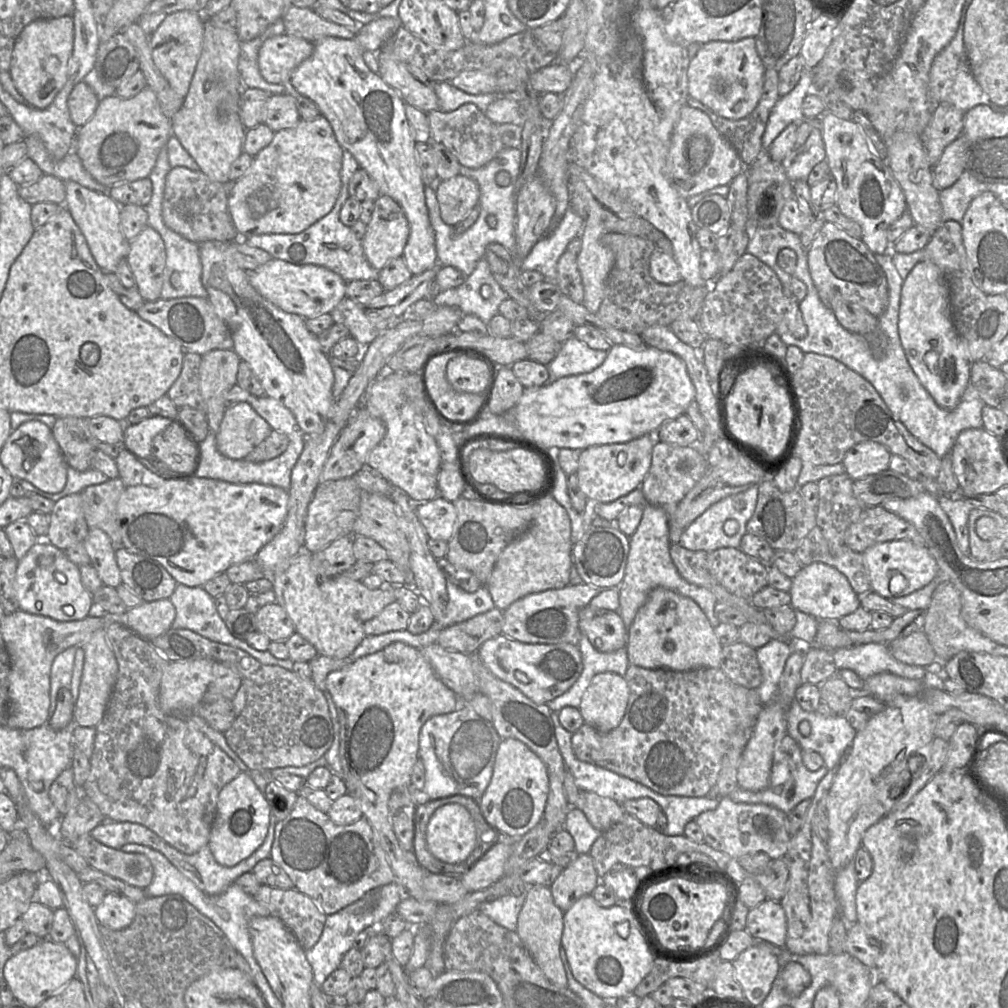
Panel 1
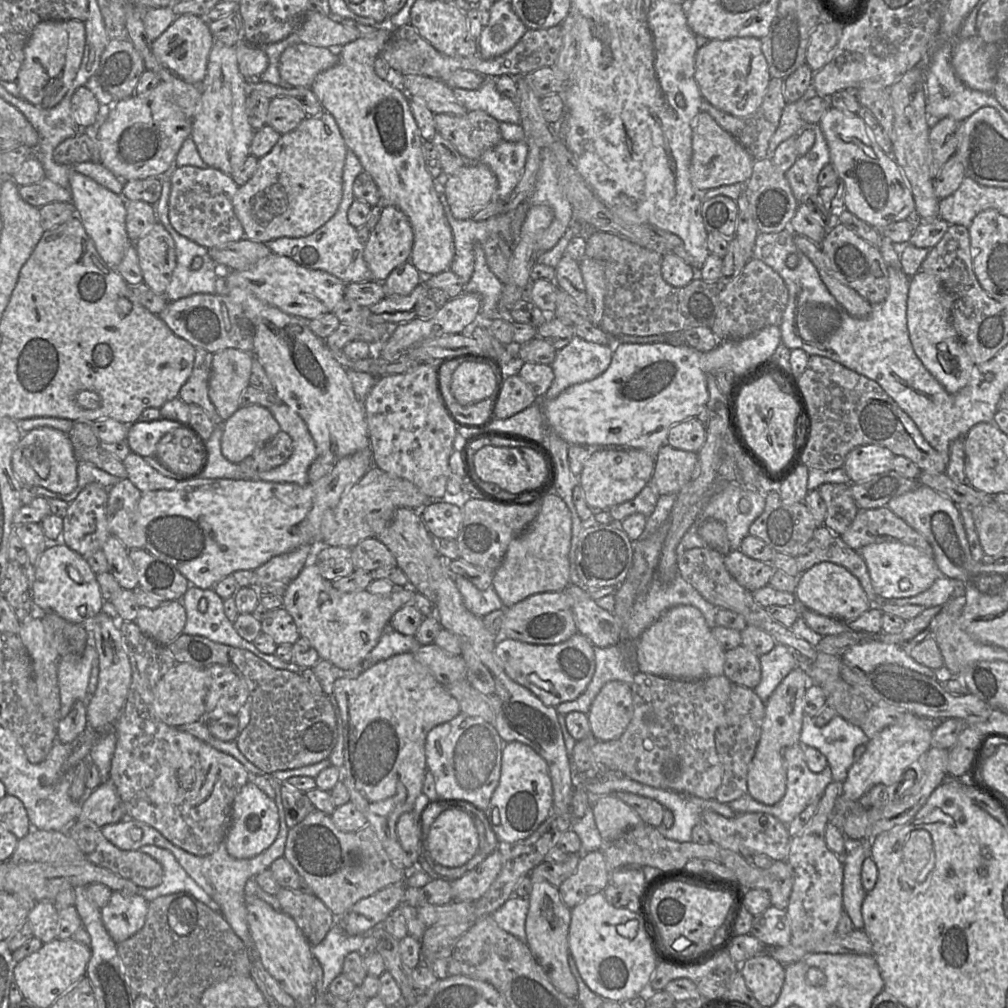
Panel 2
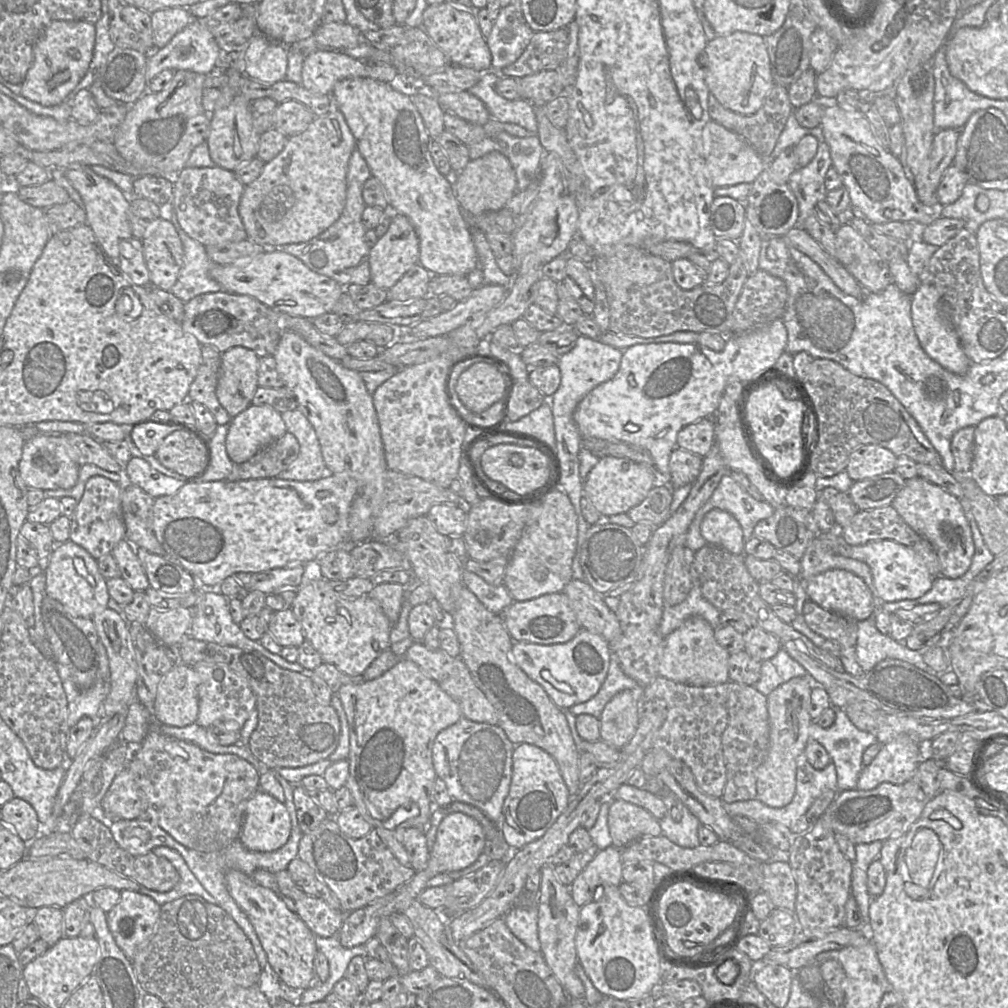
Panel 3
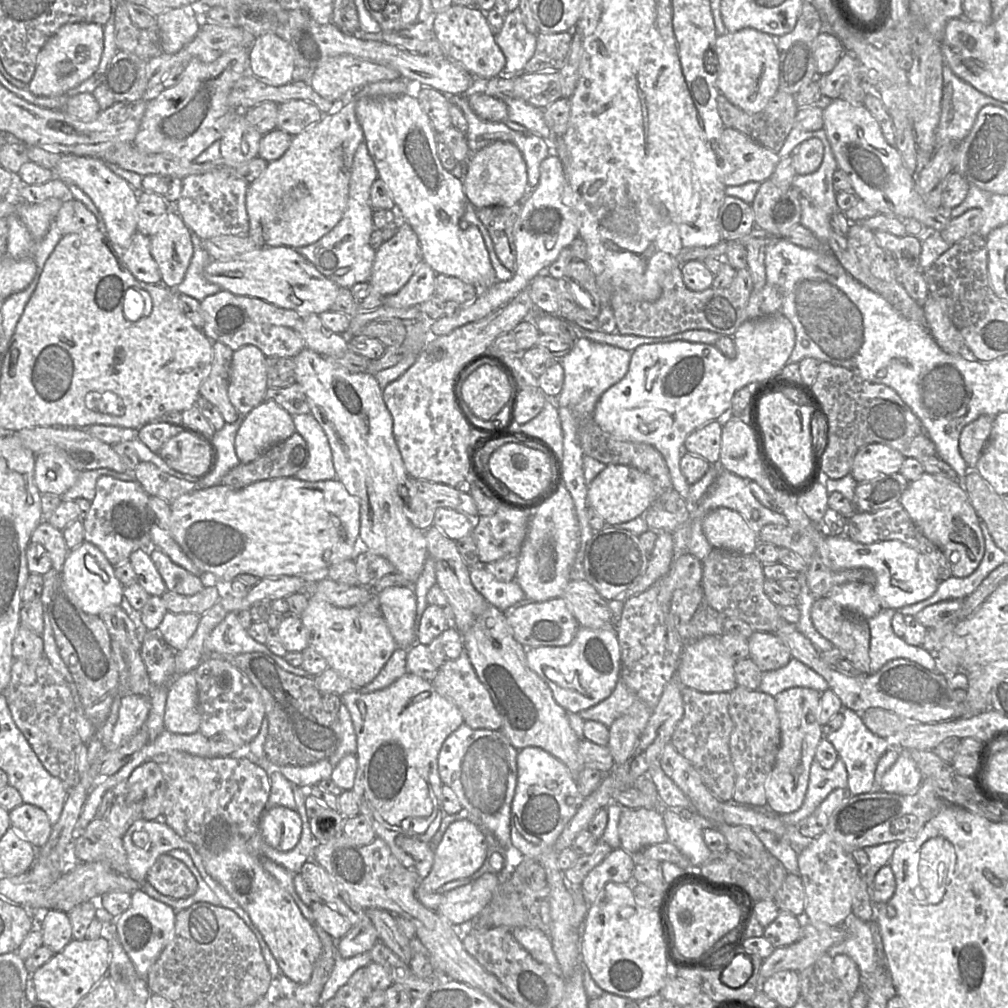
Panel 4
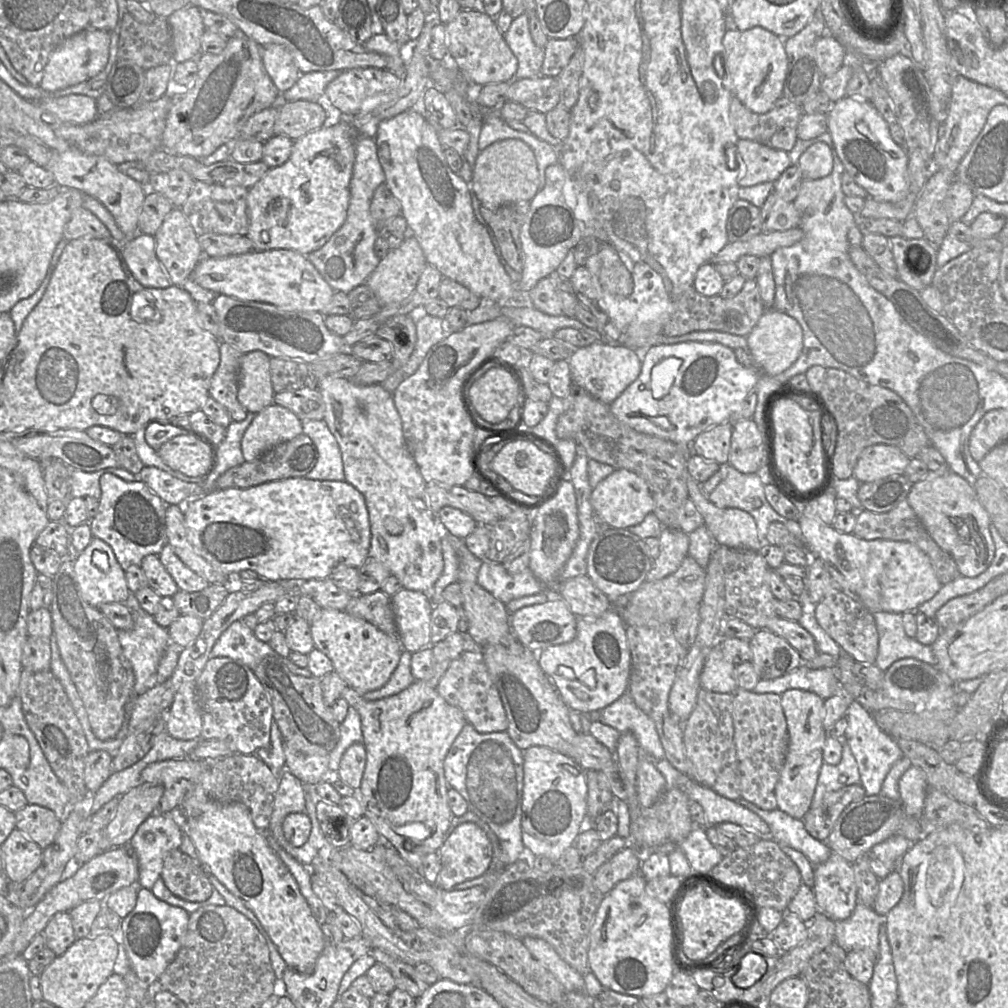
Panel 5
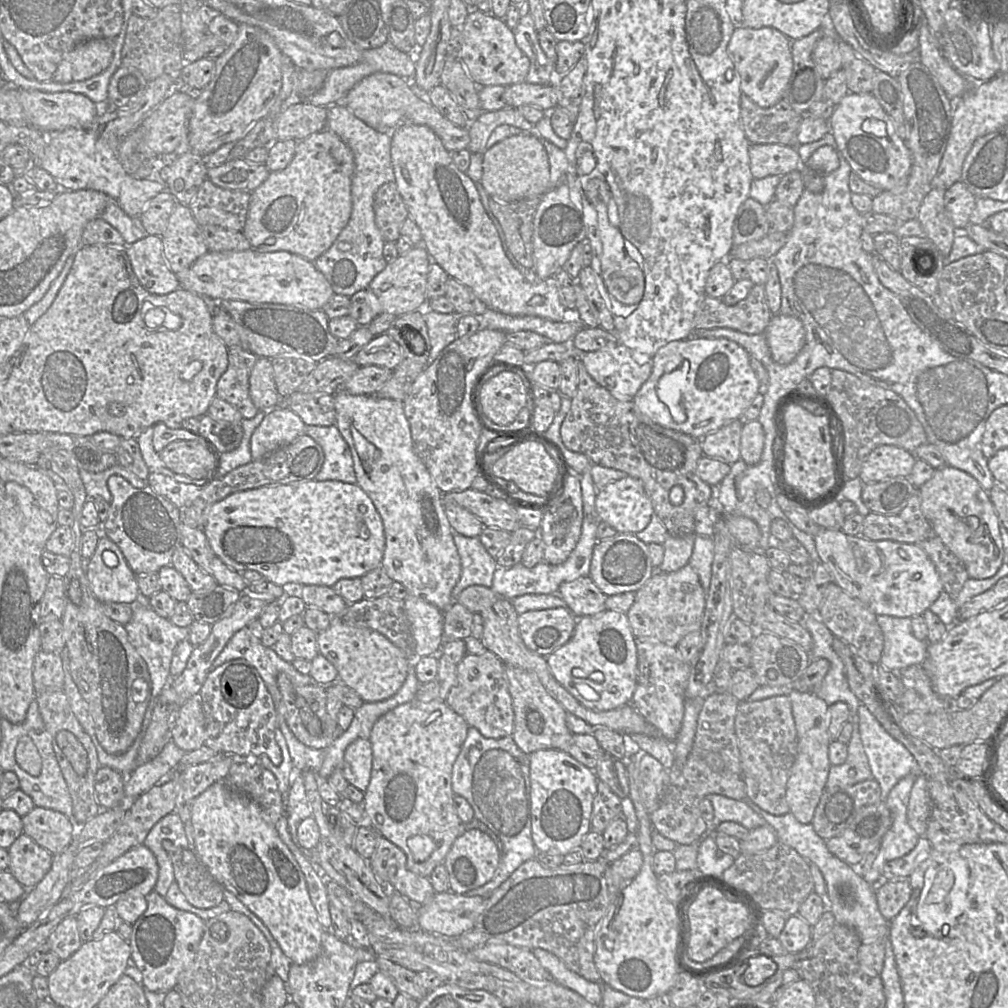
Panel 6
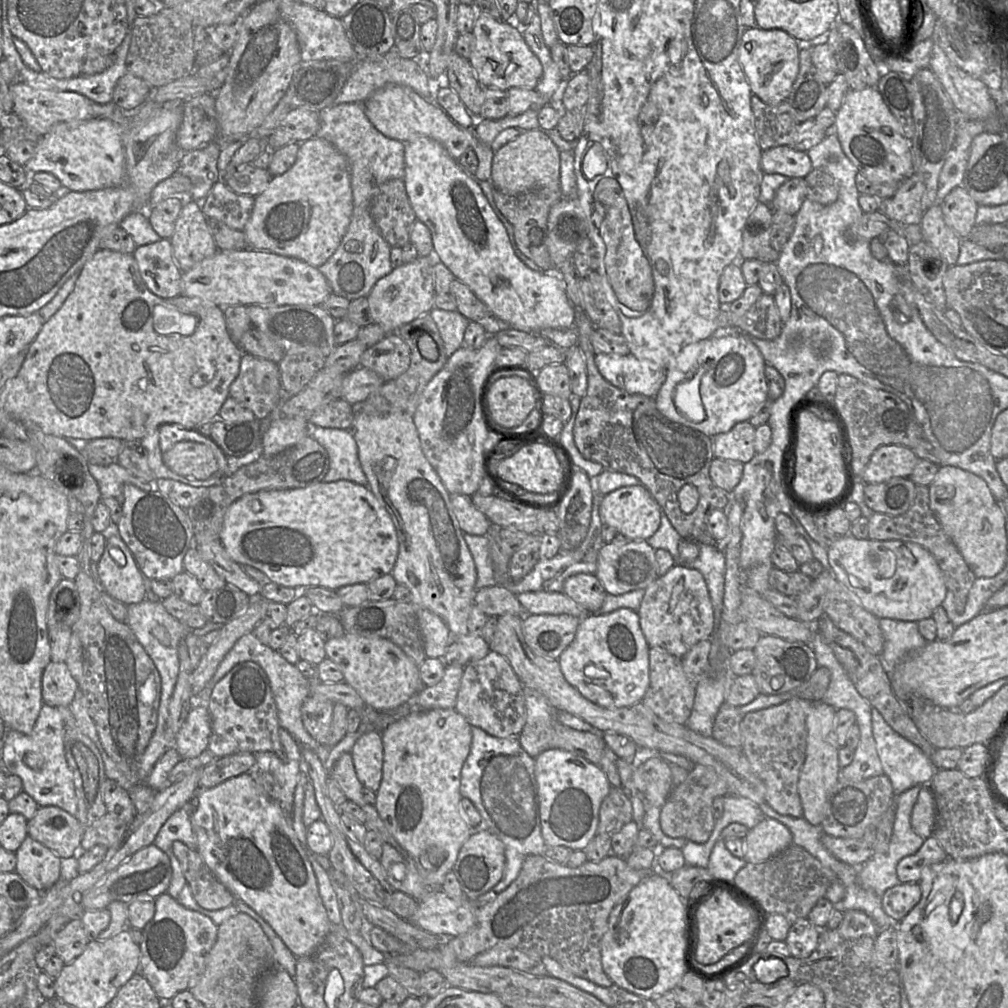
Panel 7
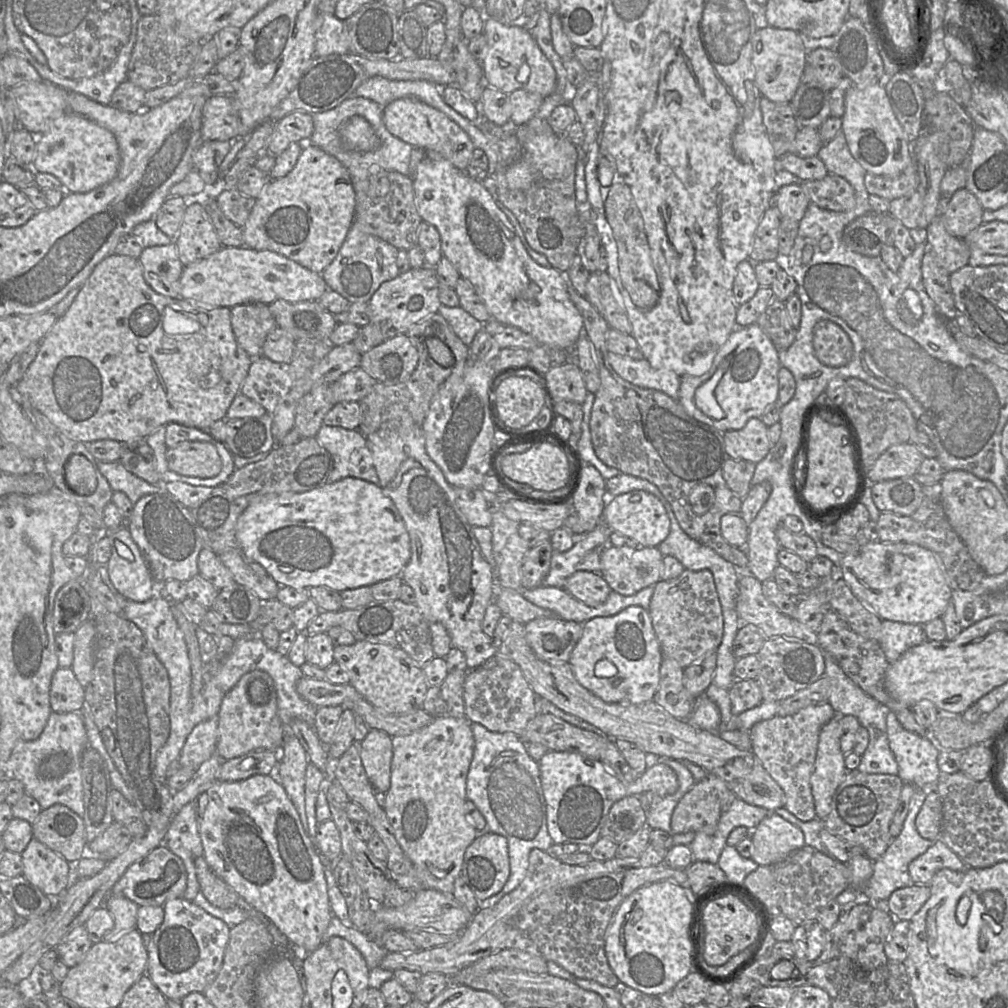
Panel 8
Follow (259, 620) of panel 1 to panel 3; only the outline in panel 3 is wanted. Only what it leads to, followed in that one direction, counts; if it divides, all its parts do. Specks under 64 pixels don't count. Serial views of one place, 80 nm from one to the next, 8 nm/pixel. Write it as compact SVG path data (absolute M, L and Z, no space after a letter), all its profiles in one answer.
M290 608L276 611L266 626L277 644L282 647L299 647L305 640L301 624Z

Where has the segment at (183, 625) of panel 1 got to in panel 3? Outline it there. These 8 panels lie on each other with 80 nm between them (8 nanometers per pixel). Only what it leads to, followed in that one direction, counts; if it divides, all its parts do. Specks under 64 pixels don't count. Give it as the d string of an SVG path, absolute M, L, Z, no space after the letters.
M218 589L205 590L196 605L194 605L192 608L189 608L192 611L192 622L190 629L188 630L188 636L201 641L216 643L221 646L234 646L238 648L253 649L272 660L275 664L283 669L295 671L309 677L312 676L313 671L306 670L297 662L288 662L279 654L274 654L267 650L259 643L259 641L247 638L241 630L239 624L235 623L232 619L229 607L229 599L231 598L225 597L218 591Z

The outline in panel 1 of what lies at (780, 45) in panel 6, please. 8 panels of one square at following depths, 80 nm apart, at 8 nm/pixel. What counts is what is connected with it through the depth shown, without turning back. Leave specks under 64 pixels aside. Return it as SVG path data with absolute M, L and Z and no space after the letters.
M755 37L737 41L710 41L691 59L687 76L690 98L730 120L748 117L756 108L763 90L766 67L761 60Z

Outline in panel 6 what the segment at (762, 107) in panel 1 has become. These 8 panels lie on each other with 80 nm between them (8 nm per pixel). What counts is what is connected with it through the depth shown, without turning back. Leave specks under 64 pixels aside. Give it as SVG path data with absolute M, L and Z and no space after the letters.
M742 94L740 119L751 144L798 146L797 134L802 115L782 98L776 105L762 108Z

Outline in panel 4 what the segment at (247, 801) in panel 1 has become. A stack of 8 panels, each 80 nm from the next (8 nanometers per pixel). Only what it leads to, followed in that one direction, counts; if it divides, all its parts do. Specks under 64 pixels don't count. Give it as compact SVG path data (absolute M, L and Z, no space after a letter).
M283 806L266 807L260 820L259 833L270 847L290 851L298 844L302 834L301 817L298 812Z

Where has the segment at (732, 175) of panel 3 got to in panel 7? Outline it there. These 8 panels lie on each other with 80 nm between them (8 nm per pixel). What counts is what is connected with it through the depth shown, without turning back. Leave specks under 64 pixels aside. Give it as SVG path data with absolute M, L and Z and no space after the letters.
M778 146L764 150L760 166L764 174L781 174L788 178L804 178L812 170L812 163L807 152L790 146Z

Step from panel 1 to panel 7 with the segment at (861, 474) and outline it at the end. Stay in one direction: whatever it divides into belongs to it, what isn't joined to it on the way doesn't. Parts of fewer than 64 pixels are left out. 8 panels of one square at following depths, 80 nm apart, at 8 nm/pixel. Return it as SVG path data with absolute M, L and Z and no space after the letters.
M902 445L881 446L871 456L862 481L874 484L892 478L909 478L919 459L912 448Z

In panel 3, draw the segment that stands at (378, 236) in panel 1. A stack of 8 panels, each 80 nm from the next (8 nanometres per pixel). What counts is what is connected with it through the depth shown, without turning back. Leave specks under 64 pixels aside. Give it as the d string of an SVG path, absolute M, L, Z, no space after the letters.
M393 212L387 232L370 248L371 283L389 290L418 261L419 238L412 223Z

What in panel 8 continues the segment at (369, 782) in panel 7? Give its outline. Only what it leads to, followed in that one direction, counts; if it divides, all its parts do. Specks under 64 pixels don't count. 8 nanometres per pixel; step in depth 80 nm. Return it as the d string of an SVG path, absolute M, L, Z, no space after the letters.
M370 729L360 744L366 775L374 789L385 794L391 783L392 737L384 731Z

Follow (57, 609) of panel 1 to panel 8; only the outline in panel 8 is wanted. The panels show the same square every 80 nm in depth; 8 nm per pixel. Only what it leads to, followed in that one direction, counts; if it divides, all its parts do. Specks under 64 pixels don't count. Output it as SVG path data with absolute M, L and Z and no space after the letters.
M124 524L116 530L109 530L115 540L126 544L131 553L131 560L119 556L116 550L111 549L111 556L106 569L114 589L125 598L135 602L145 602L153 597L154 579L148 565L131 534Z

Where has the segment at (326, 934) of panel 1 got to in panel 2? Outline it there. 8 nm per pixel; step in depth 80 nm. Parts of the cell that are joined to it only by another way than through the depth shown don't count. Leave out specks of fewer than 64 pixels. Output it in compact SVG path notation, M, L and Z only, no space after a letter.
M338 921L331 927L325 938L312 946L312 955L323 969L323 987L325 993L330 983L342 973L345 957L358 951L364 935L348 935Z

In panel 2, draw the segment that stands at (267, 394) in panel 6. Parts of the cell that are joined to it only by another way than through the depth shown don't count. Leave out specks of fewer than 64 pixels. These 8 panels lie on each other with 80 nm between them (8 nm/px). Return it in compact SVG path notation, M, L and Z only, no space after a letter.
M226 348L213 353L208 395L223 421L241 407L241 395L249 386L254 356Z

